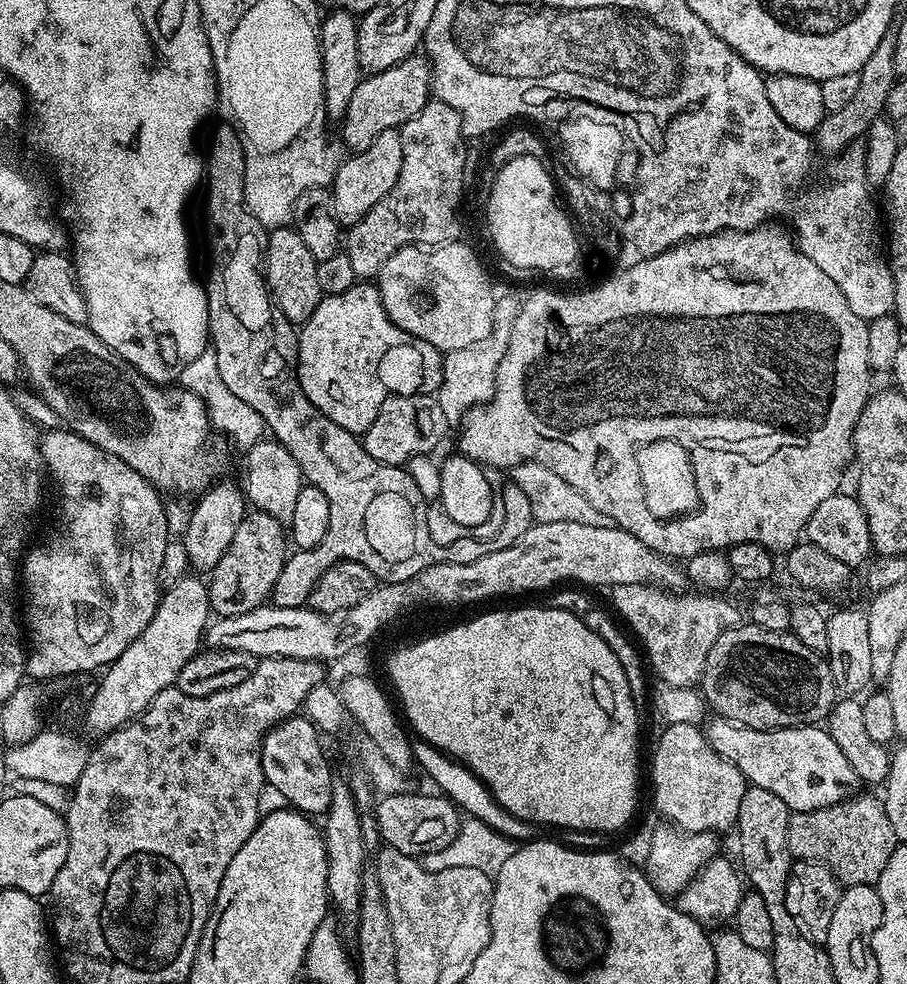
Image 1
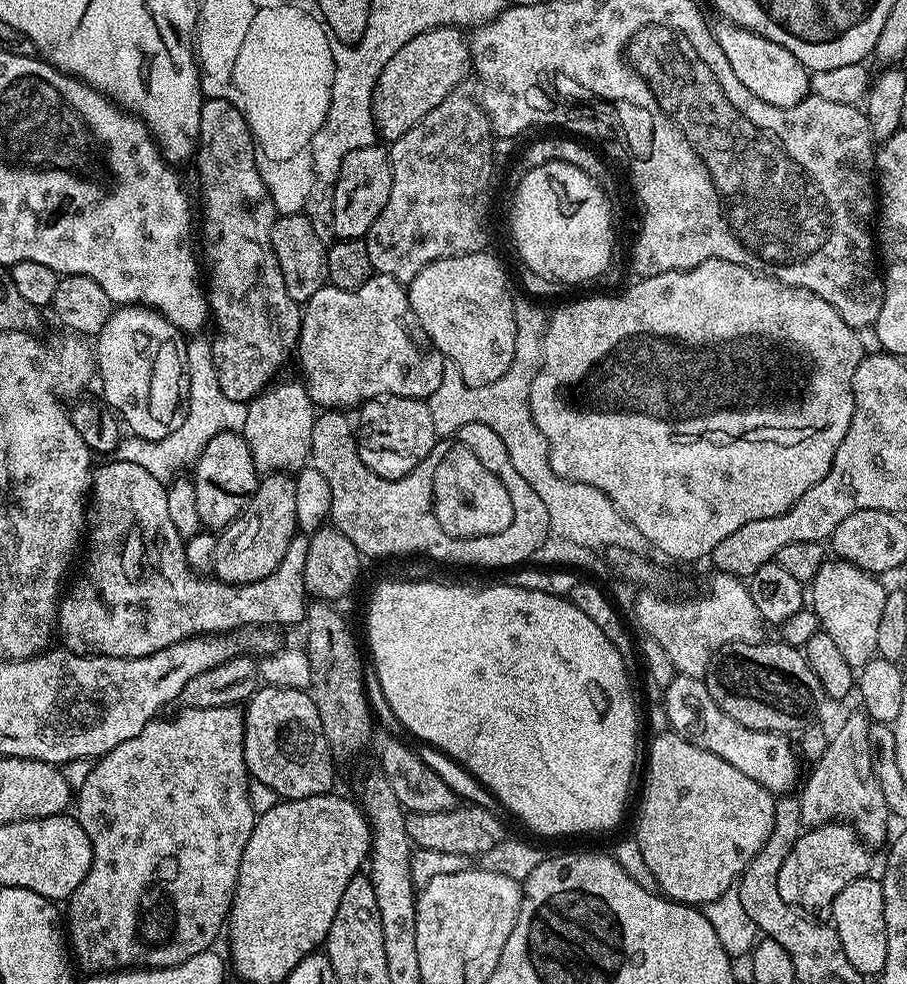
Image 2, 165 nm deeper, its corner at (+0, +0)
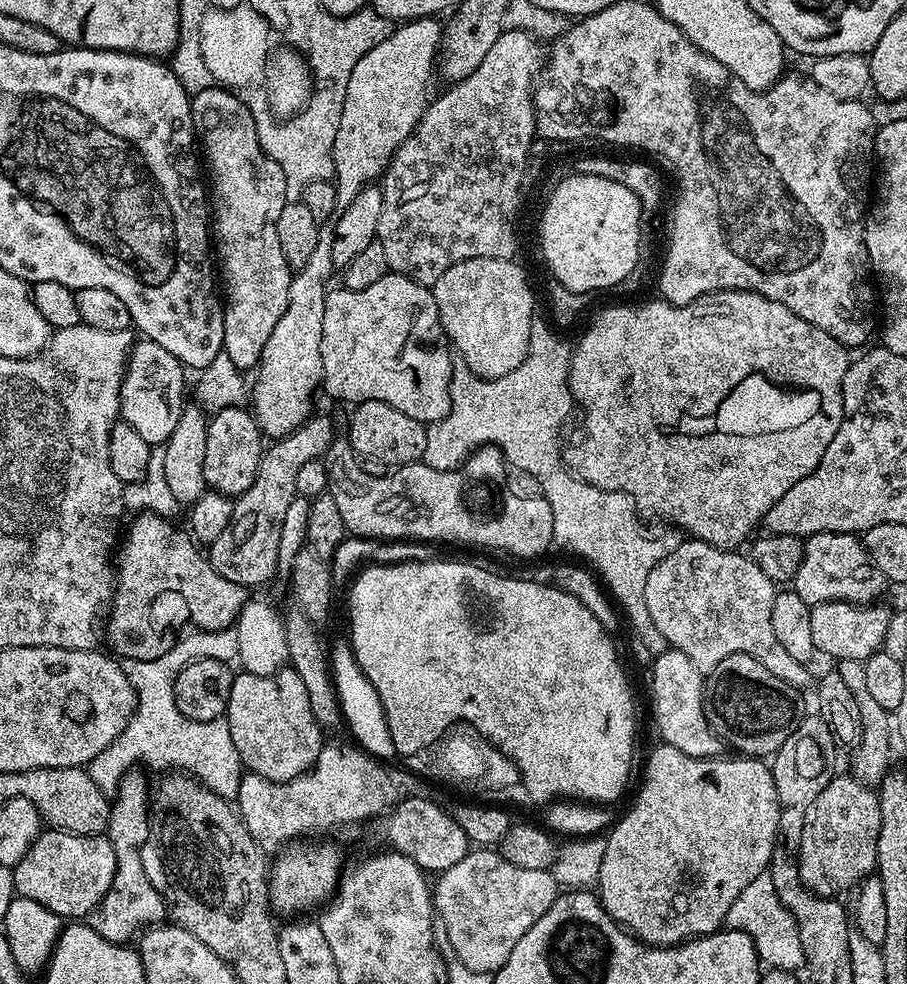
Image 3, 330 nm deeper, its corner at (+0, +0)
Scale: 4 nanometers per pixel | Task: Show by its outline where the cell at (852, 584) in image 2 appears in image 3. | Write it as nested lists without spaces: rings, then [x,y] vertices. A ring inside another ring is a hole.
[[[823,532],[804,540],[802,566],[794,581],[794,590],[809,606],[845,600],[848,604],[870,604],[881,599],[886,581],[882,570],[872,564],[863,539],[850,532]]]

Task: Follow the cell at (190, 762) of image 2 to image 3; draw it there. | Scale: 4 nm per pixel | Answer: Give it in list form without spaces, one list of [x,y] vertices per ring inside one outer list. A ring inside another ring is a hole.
[[[140,770],[128,772],[120,780],[114,799],[108,810],[106,835],[110,846],[114,846],[116,873],[110,890],[102,902],[92,911],[90,923],[94,931],[115,944],[127,945],[135,941],[138,934],[161,923],[166,916],[166,900],[160,897],[144,869],[144,856],[140,851],[150,840],[150,780]],[[133,939],[133,940],[132,940]]]

